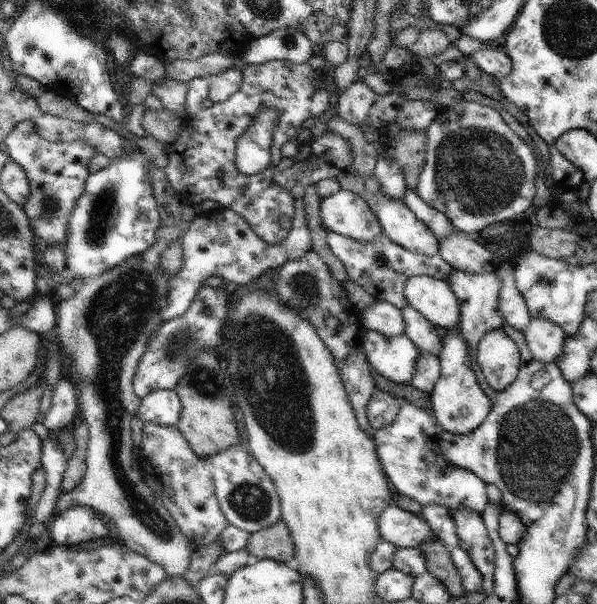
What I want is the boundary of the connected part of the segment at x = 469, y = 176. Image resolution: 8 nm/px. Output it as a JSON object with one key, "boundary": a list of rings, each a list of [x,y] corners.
{"boundary":[[[464,100],[443,107],[426,129],[425,157],[418,196],[444,213],[459,232],[477,233],[493,223],[513,221],[535,199],[533,148],[490,106]]]}

